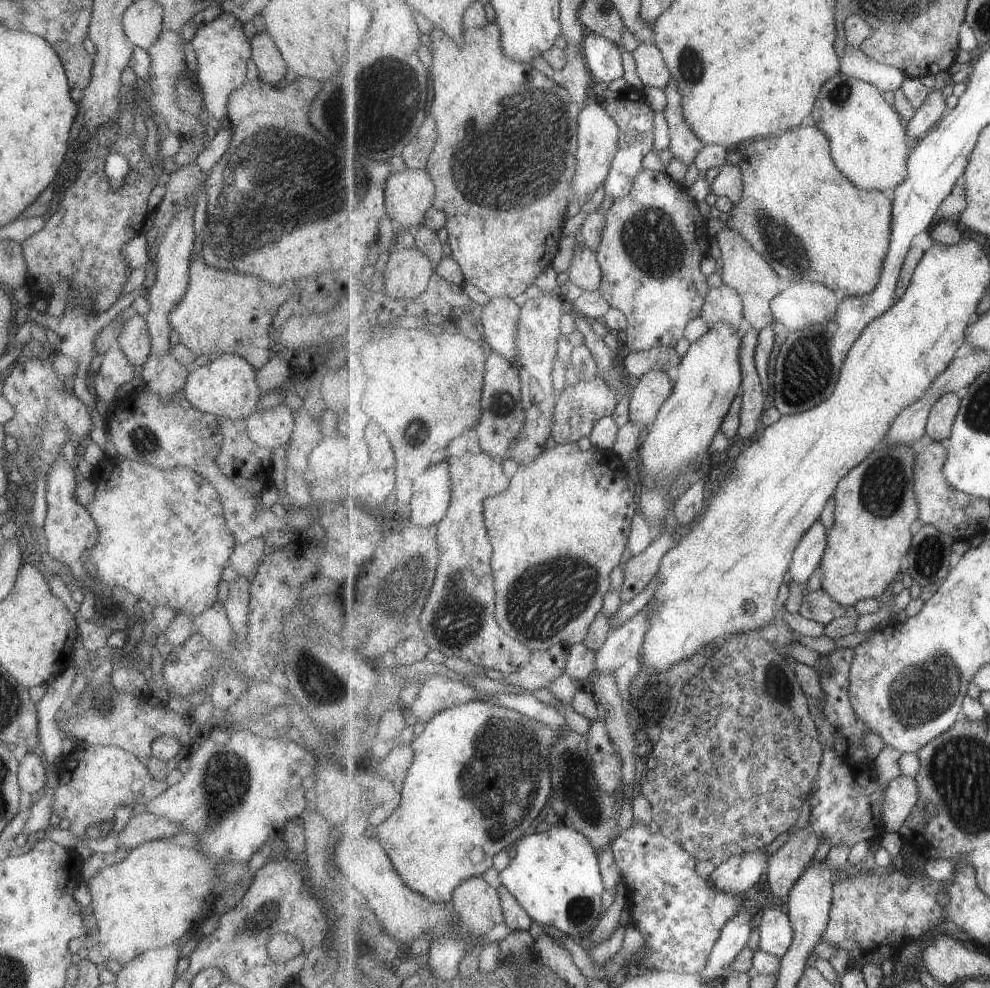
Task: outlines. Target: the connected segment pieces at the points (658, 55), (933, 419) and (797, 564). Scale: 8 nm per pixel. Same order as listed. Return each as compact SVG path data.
M653 42L641 43L633 52L638 77L646 88L665 90L671 82L671 70L661 50Z
M948 393L933 406L933 411L927 416L926 434L939 443L946 442L953 433L953 424L960 414L962 394Z
M821 521L815 522L801 540L790 567L789 579L806 591L806 584L813 581L813 572L821 565L827 550L827 528Z

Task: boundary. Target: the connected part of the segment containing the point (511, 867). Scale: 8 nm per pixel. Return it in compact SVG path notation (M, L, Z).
M561 820L547 832L529 834L517 842L515 857L500 873L500 880L537 924L553 926L571 938L587 939L604 915L603 892L606 888L597 855L596 848L589 842L589 838L585 838Z

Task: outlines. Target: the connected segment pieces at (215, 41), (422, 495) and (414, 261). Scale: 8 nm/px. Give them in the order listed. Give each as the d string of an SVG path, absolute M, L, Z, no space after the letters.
M222 11L211 23L197 27L190 42L197 62L197 83L201 90L202 106L209 117L213 116L218 121L227 117L229 92L246 82L246 62L251 59L251 48L241 25L233 20L229 12Z
M436 459L431 468L417 478L411 502L413 524L419 524L415 526L438 526L445 519L451 503L449 472L449 461Z
M418 247L391 249L383 262L382 288L390 298L417 298L428 290L434 274L435 264Z

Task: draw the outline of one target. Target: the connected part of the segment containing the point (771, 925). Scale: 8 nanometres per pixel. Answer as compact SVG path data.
M769 910L760 923L760 949L783 959L794 942L794 929L787 912Z

